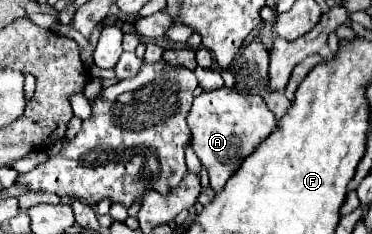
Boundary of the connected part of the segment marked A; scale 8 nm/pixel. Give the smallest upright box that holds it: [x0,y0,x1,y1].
[187,88,277,192]

